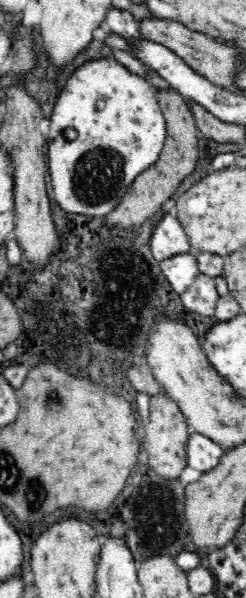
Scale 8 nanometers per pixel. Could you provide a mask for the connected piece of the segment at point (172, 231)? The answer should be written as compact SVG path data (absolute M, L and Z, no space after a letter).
M173 211L165 212L152 227L148 245L154 259L159 262L177 253L193 251L186 232Z

